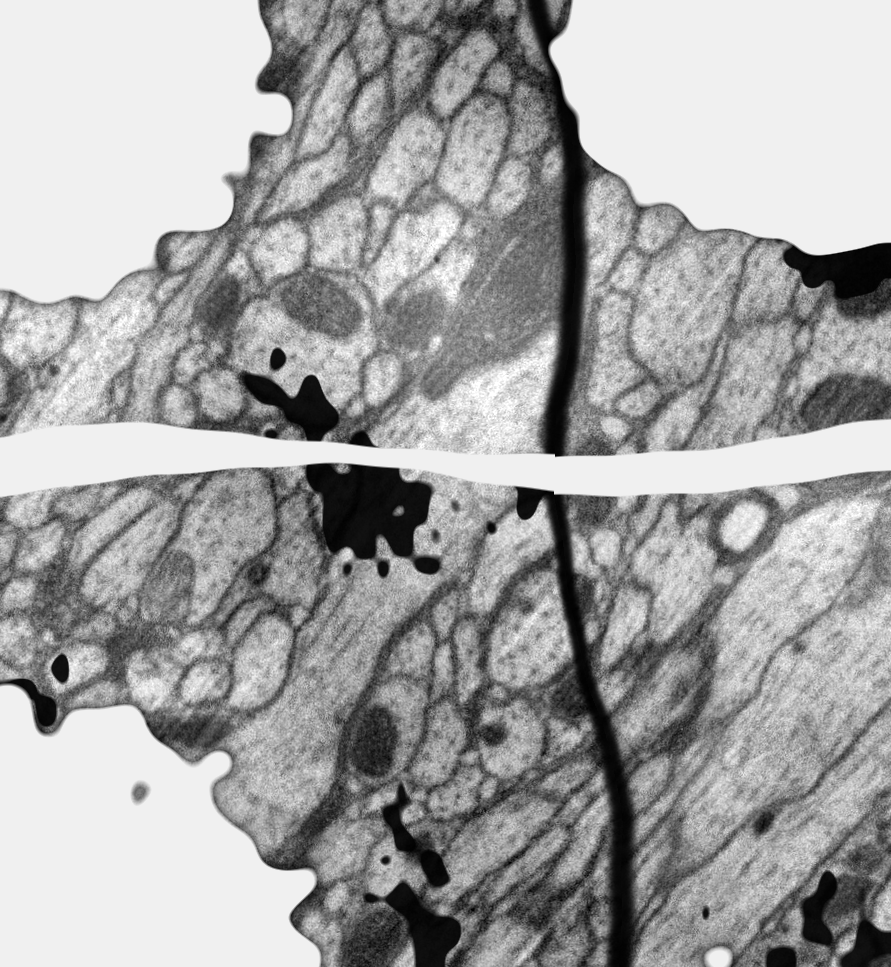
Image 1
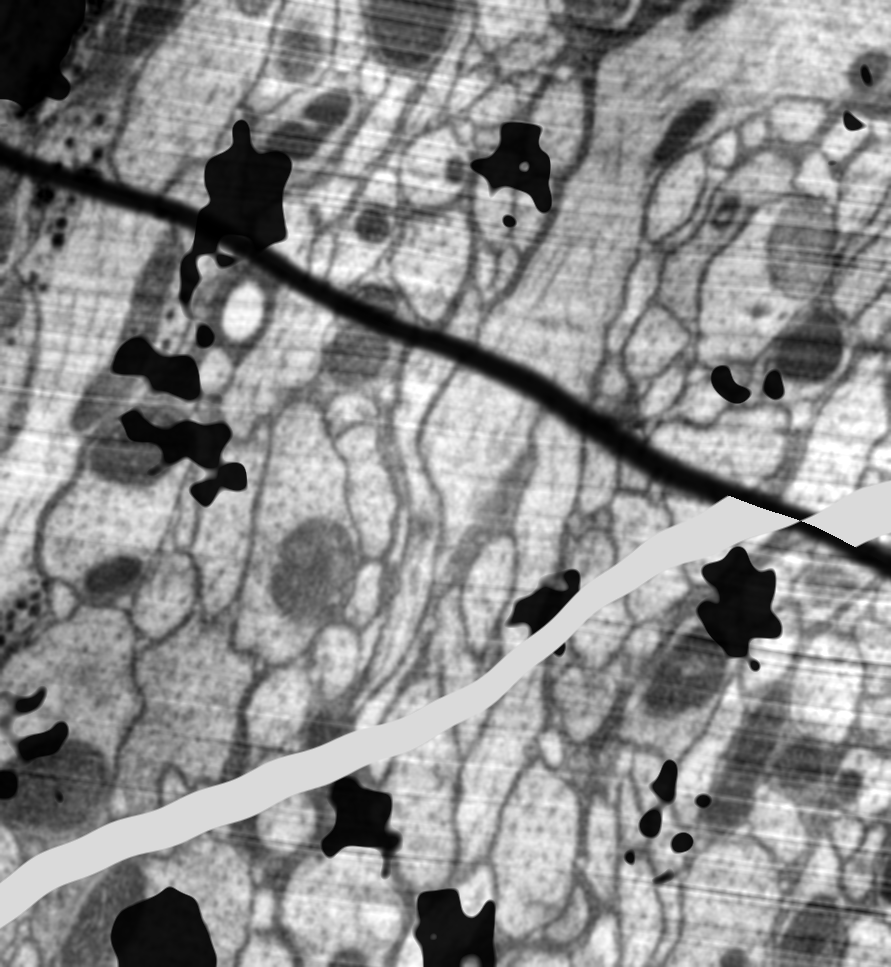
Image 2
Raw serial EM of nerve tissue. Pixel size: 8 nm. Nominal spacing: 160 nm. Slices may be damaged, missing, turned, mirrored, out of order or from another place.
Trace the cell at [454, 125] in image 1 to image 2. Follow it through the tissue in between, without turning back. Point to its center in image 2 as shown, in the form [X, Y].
[599, 621]

